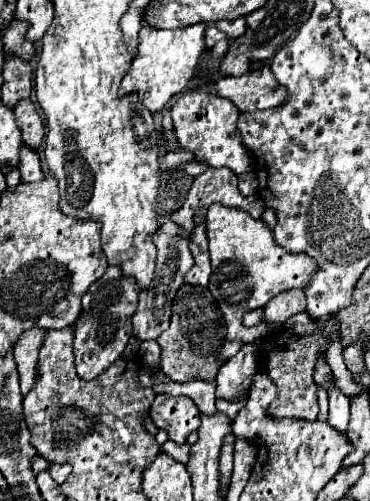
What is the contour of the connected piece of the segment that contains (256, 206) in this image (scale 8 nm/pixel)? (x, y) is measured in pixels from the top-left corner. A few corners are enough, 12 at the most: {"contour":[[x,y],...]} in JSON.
{"contour":[[208,167],[194,177],[184,205],[170,219],[190,235],[194,211],[212,203],[264,211],[258,195],[238,191],[238,175]]}

